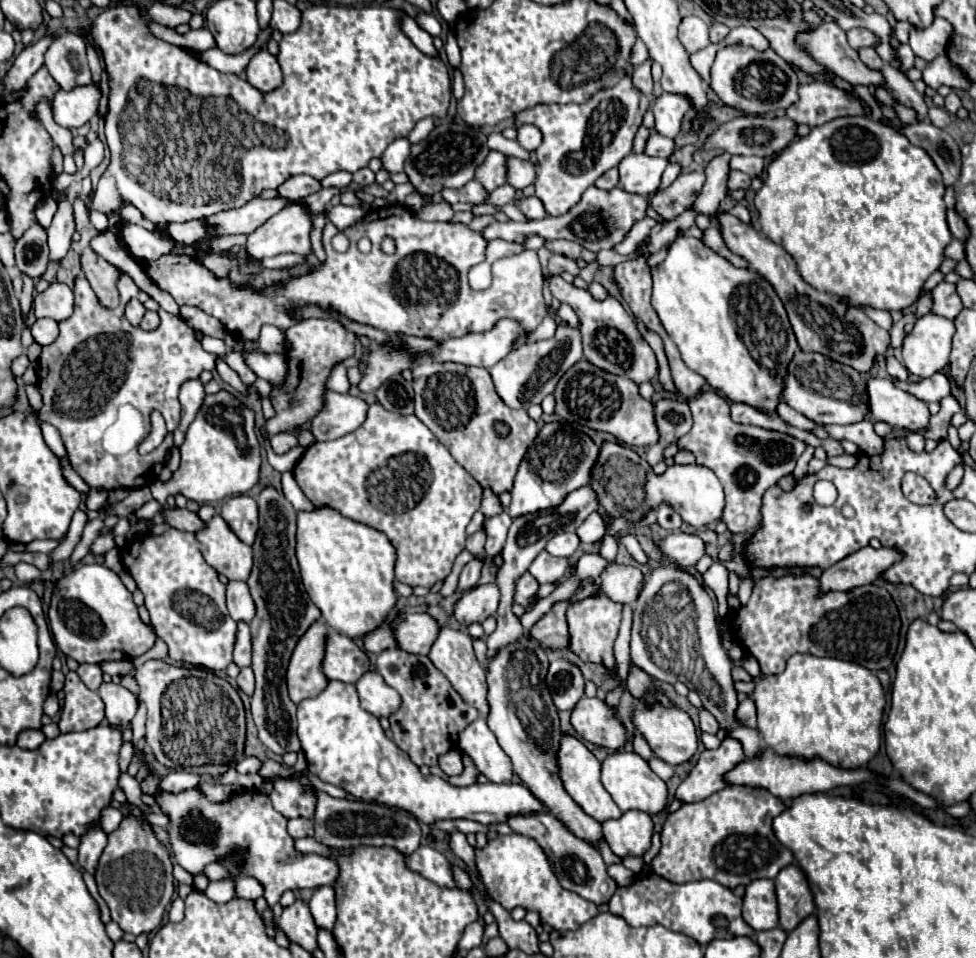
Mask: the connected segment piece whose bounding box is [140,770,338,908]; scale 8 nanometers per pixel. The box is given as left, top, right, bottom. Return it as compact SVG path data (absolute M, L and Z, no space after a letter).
M152 770L142 782L142 794L150 794L156 798L156 804L160 806L162 814L168 816L170 824L166 828L168 832L168 844L170 850L174 854L176 864L180 864L184 870L188 870L190 874L202 874L204 866L212 864L212 862L224 862L226 856L230 854L240 854L240 864L238 864L238 872L244 876L252 876L256 878L262 888L264 888L264 898L268 902L268 906L272 908L274 904L278 904L280 896L286 890L300 890L300 888L318 888L318 886L326 886L326 884L334 884L336 876L338 876L338 866L336 862L332 862L330 858L318 856L318 854L302 854L294 848L294 840L290 838L290 834L286 832L286 818L274 810L270 798L266 794L262 794L256 788L244 788L242 792L234 792L232 798L228 802L210 802L206 798L206 794L198 788L190 788L178 794L172 792L164 792L160 790L160 780L162 776Z

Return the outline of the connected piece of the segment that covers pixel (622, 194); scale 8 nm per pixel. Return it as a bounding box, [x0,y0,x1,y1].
[482,186,648,252]

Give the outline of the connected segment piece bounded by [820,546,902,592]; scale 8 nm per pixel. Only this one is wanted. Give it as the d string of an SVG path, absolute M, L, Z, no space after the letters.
M860 548L858 552L824 570L824 574L820 576L820 590L848 592L856 586L872 584L882 576L882 572L886 572L886 568L890 568L898 560L902 560L902 552L898 552L896 548Z

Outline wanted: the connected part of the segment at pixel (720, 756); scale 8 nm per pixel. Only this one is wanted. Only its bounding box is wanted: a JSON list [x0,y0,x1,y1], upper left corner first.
[676,738,746,802]

